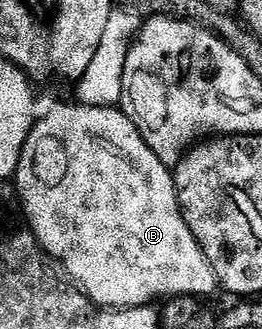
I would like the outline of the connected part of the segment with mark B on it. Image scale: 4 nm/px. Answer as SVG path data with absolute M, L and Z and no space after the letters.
M58 105L46 114L39 116L34 123L34 130L28 135L24 143L24 151L20 155L16 182L18 193L22 196L22 209L30 220L29 232L34 234L39 245L66 270L66 276L94 302L95 306L105 307L107 310L132 309L142 306L153 306L156 301L173 299L176 297L210 297L219 292L220 286L216 279L216 271L212 271L212 263L208 263L208 255L196 243L188 223L184 223L184 215L178 206L178 192L174 186L173 172L160 159L156 159L154 152L144 143L140 131L130 118L118 107L104 105Z

